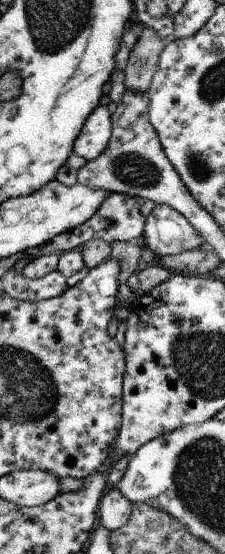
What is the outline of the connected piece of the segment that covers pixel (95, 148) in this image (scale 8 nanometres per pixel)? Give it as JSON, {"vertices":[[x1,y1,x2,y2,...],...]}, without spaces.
{"vertices":[[107,104,98,106,86,119,78,138,74,141,73,152,87,161,98,158,112,140,113,119]]}

